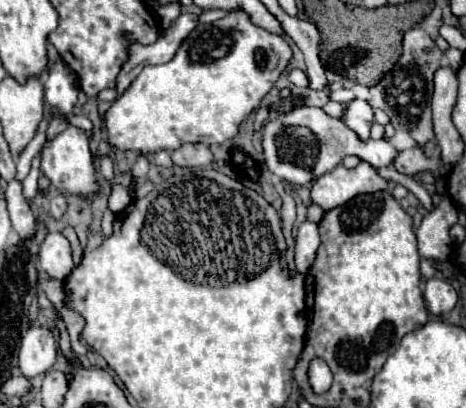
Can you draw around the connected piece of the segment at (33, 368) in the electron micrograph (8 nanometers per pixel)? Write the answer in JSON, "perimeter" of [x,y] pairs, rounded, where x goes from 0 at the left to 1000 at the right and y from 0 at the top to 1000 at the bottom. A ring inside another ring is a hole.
{"perimeter":[[[69,799],[43,848],[43,887],[39,902],[47,922],[73,926],[90,912],[103,912],[120,882],[120,833],[112,814],[90,809],[86,799]]]}

